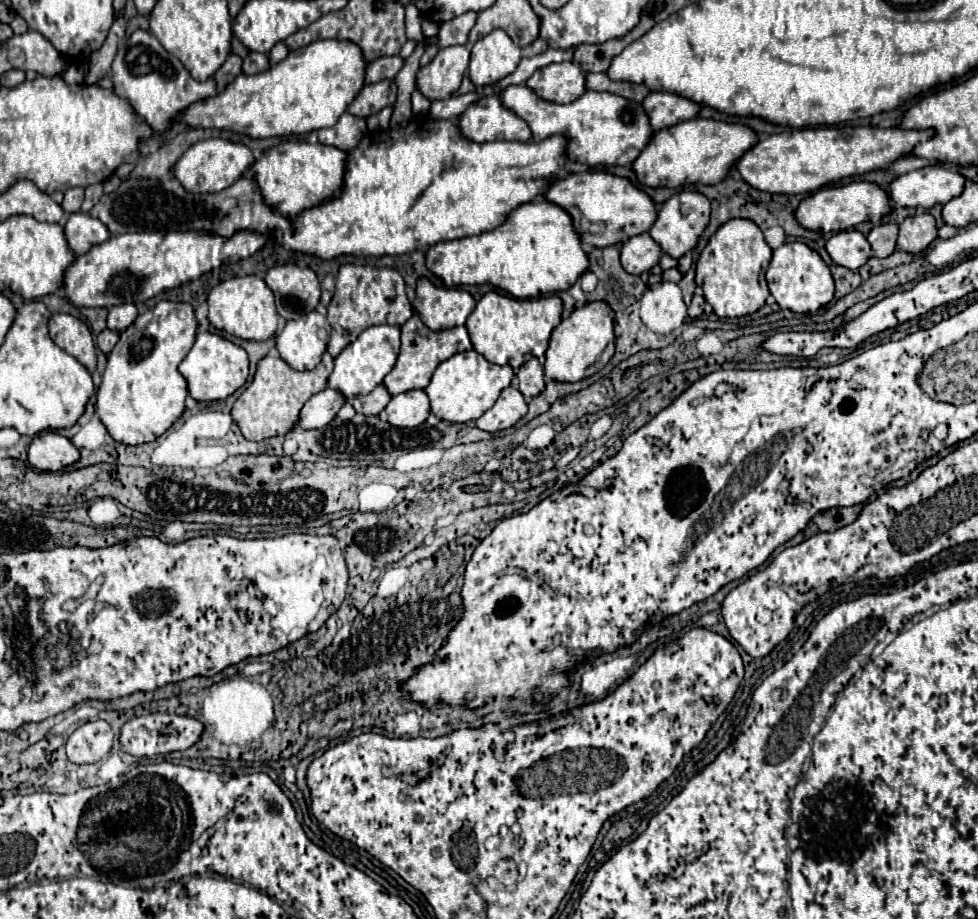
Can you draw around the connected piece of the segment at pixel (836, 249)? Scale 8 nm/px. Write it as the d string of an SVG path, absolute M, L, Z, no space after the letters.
M845 230L835 234L825 244L825 248L835 264L851 270L861 268L871 258L871 246L867 238L857 230Z

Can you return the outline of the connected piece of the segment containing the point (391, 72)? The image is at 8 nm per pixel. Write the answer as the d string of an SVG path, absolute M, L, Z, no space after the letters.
M383 56L379 60L373 60L371 64L367 64L365 70L365 84L375 84L381 80L391 80L397 76L397 72L403 66L403 58L401 56Z

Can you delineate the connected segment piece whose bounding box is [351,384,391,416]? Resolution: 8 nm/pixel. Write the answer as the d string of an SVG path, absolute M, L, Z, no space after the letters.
M379 384L373 392L365 394L365 396L355 396L351 400L351 406L359 412L359 414L381 414L383 408L389 404L391 400L391 394L387 392L387 388L383 384Z

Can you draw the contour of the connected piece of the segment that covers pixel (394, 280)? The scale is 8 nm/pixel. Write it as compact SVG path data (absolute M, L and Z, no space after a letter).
M341 266L337 274L337 288L331 304L327 306L327 320L335 332L327 344L327 352L335 358L345 346L349 346L365 328L375 324L403 326L413 314L411 302L405 294L405 280L397 270L371 268L371 266Z

